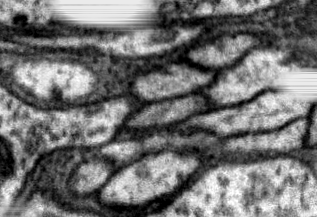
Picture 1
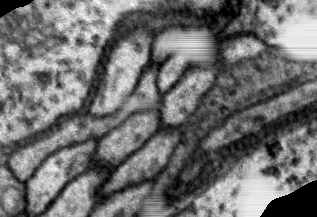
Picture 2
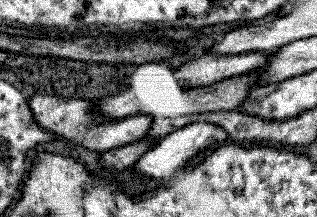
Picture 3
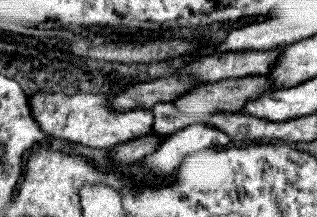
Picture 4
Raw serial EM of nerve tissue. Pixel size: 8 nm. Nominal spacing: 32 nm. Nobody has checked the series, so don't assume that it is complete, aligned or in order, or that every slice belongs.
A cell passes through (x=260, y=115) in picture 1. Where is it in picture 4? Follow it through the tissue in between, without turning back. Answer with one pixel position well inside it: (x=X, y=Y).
(x=284, y=104)

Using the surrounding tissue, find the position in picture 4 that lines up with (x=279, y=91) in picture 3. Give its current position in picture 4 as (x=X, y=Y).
(x=272, y=101)

